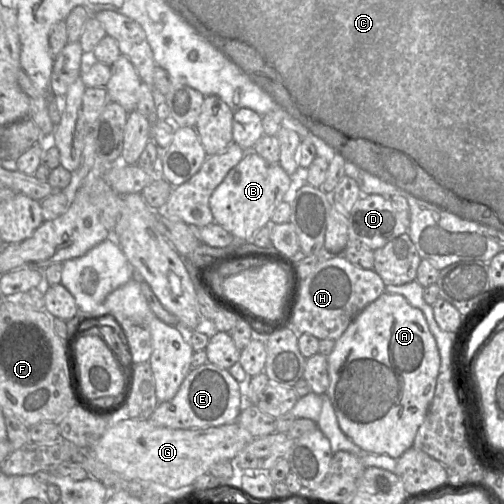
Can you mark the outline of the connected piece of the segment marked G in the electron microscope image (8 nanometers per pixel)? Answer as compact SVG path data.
M126 418L108 427L92 450L99 461L125 479L150 480L176 489L191 485L212 465L232 460L253 439L253 435L237 421L208 428L175 429L156 425L150 418Z

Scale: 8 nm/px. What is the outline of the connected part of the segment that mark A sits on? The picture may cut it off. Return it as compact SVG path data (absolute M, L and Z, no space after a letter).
M384 292L375 301L367 305L350 323L343 335L336 340L333 351L327 356L329 388L326 392L333 405L338 424L344 434L355 443L361 451L373 454L386 454L394 459L401 457L413 446L419 427L425 420L428 409L435 395L436 383L440 373L441 357L436 340L431 333L422 311L413 307L402 295Z

